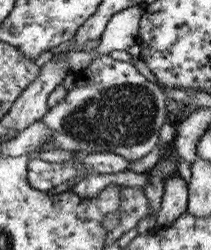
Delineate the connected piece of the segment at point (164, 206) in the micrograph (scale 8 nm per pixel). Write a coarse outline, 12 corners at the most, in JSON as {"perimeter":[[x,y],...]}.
{"perimeter":[[176,172],[164,179],[151,232],[166,229],[186,211],[186,183]]}

